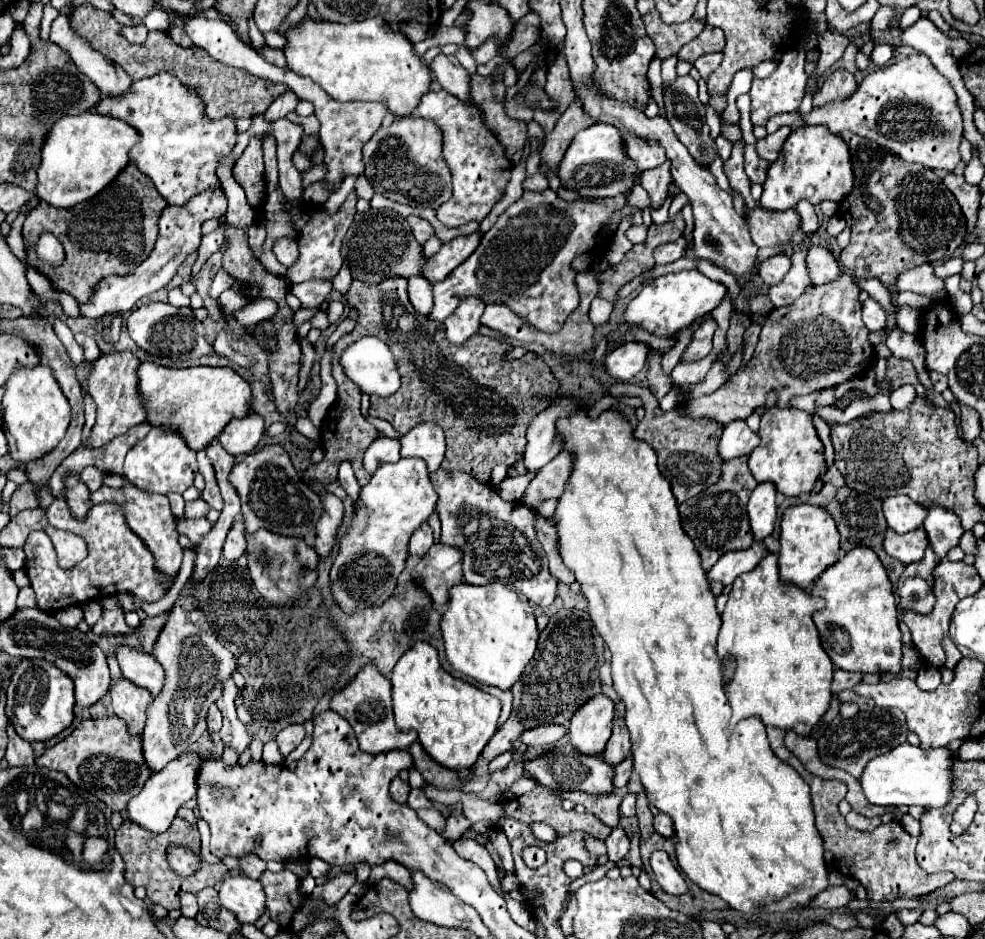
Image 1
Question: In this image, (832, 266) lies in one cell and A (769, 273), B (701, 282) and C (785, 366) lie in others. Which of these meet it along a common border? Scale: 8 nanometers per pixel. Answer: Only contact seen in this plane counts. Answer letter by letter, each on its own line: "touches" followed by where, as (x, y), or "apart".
A: apart
B: apart
C: touches (829, 281)

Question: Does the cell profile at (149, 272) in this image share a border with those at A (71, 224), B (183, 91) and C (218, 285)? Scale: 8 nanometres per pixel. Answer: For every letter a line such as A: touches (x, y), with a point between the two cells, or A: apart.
A: touches (133, 268)
B: touches (194, 197)
C: apart

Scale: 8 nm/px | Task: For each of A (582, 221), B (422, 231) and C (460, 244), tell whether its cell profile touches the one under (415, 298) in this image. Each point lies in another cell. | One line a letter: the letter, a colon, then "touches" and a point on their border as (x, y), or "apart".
A: touches (433, 299)
B: apart
C: touches (427, 279)

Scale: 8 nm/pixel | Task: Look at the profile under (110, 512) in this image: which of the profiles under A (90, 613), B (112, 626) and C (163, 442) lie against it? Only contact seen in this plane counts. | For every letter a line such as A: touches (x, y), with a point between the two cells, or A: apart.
A: touches (91, 599)
B: touches (107, 596)
C: apart

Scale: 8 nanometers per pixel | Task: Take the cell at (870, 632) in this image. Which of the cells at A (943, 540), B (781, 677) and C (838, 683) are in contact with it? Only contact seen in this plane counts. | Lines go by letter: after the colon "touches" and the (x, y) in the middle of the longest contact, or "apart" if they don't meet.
A: apart
B: touches (817, 628)
C: touches (849, 670)

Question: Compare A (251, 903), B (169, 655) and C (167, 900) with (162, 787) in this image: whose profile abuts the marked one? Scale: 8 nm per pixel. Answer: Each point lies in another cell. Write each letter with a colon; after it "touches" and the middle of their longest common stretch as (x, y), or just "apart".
A: apart
B: touches (169, 762)
C: touches (152, 831)

